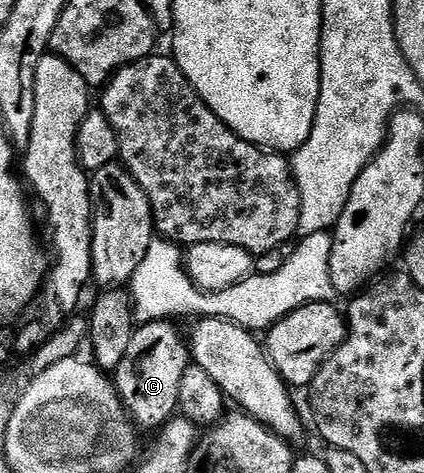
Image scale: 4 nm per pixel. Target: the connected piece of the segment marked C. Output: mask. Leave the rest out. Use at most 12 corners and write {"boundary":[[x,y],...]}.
{"boundary":[[176,323],[134,331],[115,373],[138,429],[164,428],[178,411],[191,363]]}

